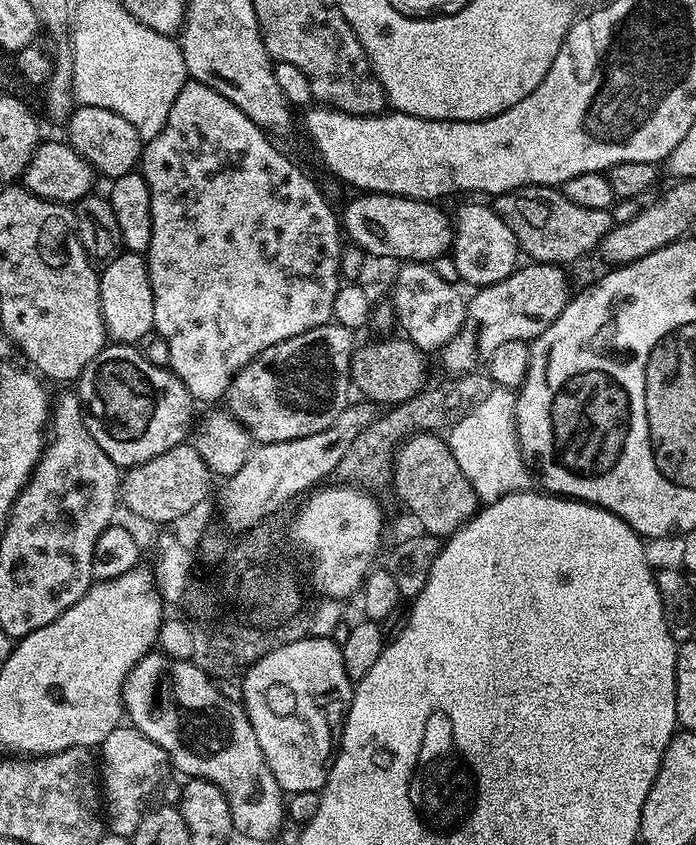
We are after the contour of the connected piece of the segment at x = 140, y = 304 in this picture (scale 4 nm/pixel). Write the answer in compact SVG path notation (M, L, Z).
M123 251L100 272L100 313L105 333L117 344L139 345L142 334L154 329L154 294L147 259L139 252Z

